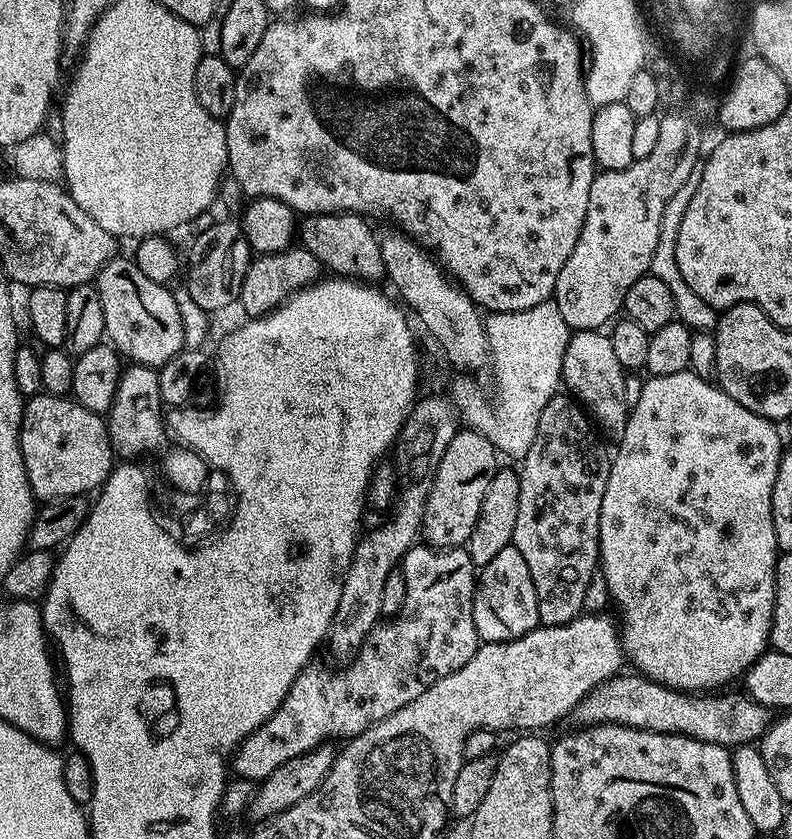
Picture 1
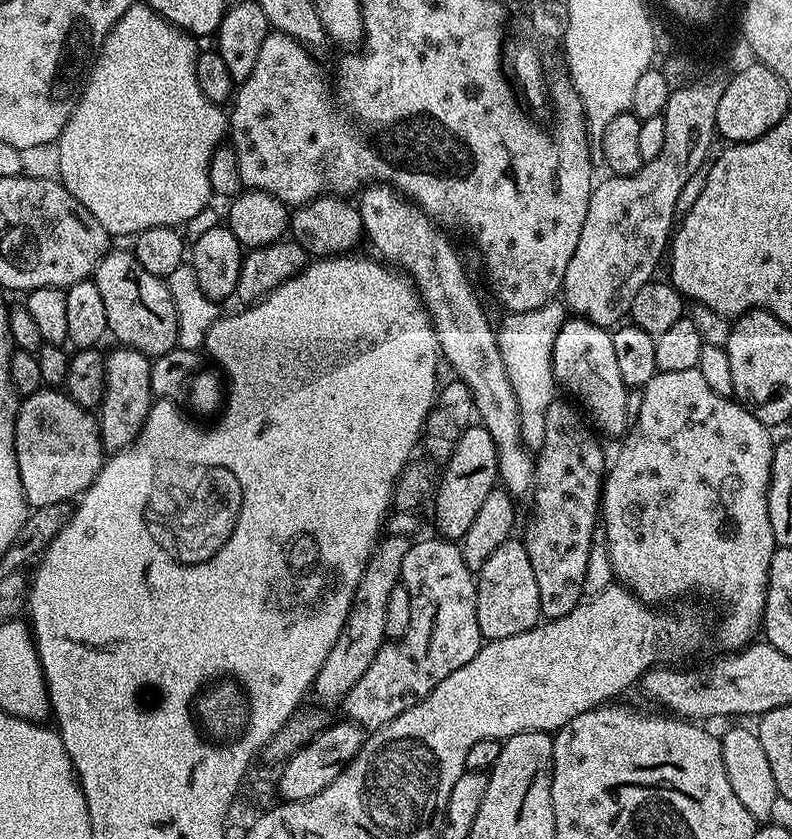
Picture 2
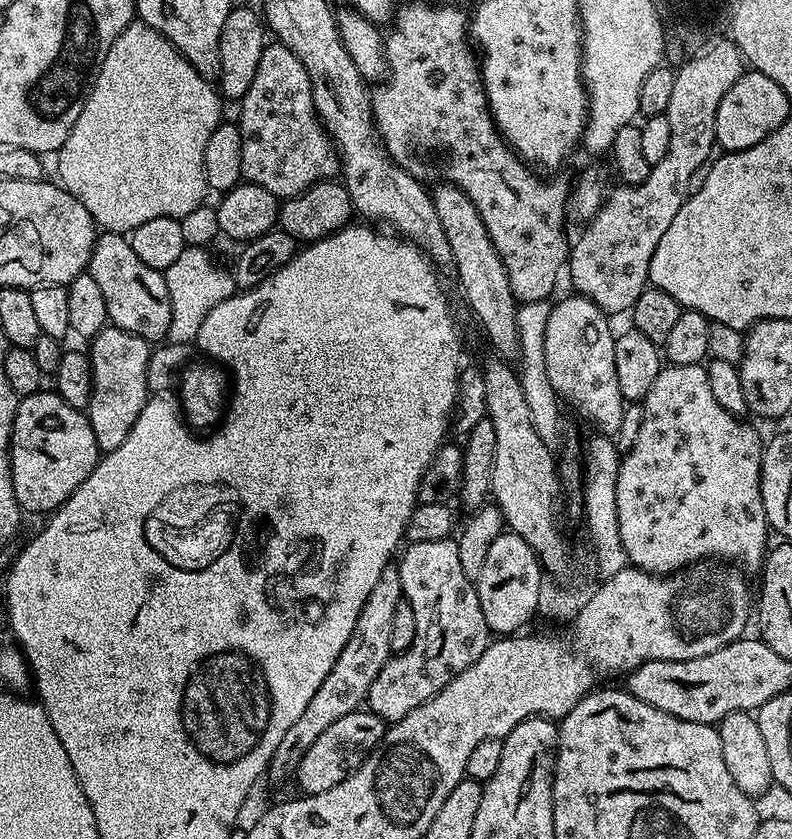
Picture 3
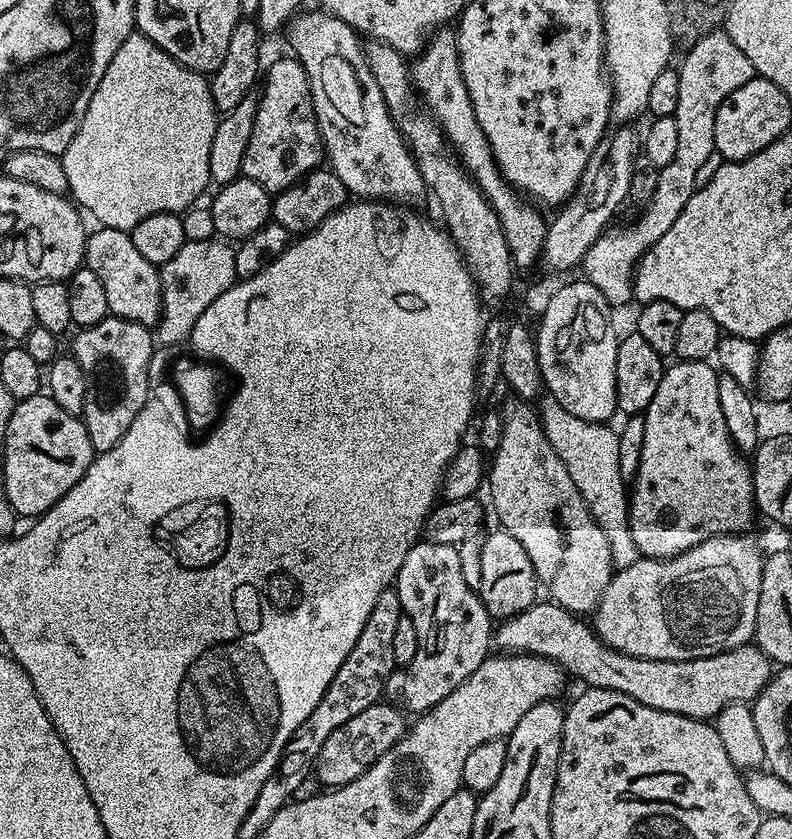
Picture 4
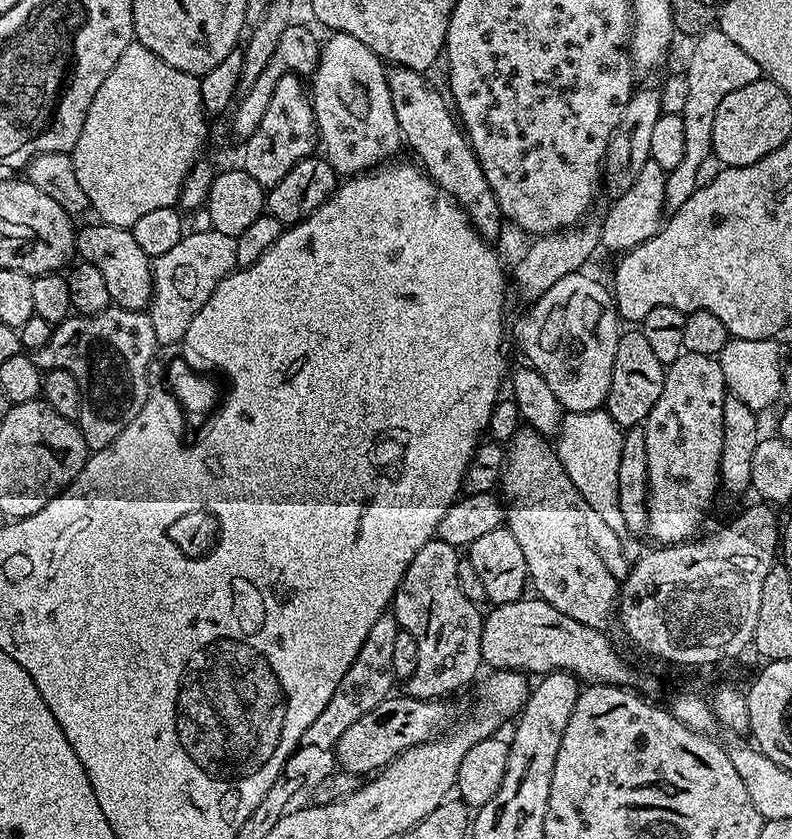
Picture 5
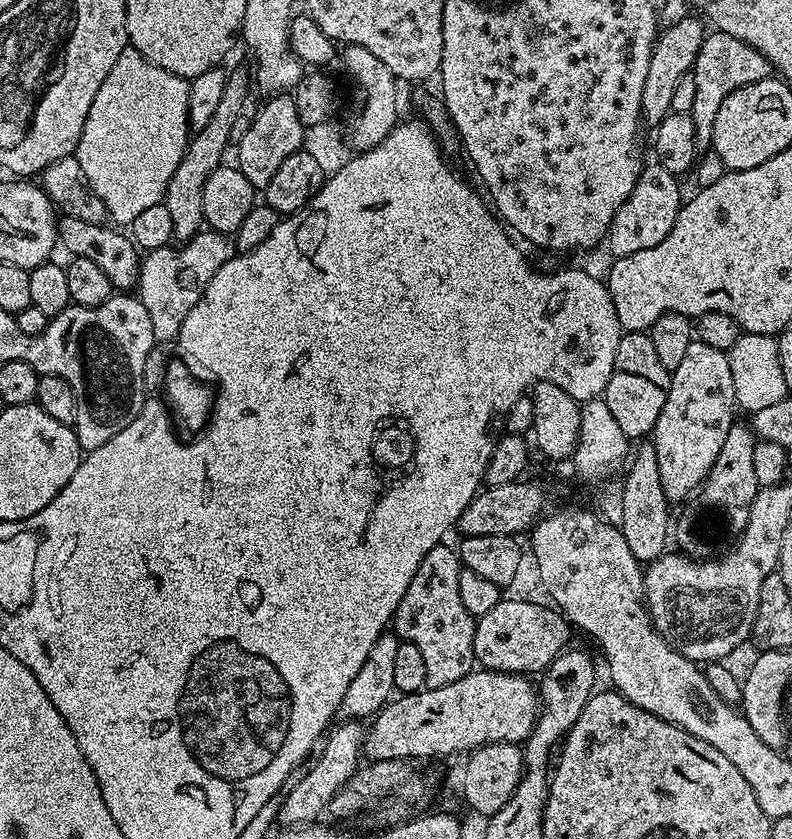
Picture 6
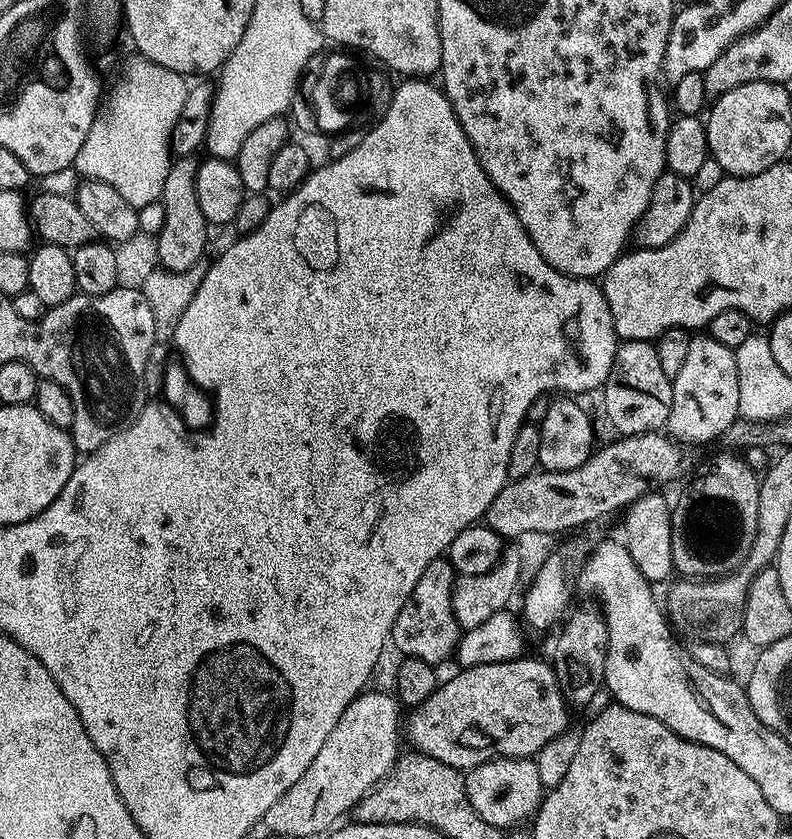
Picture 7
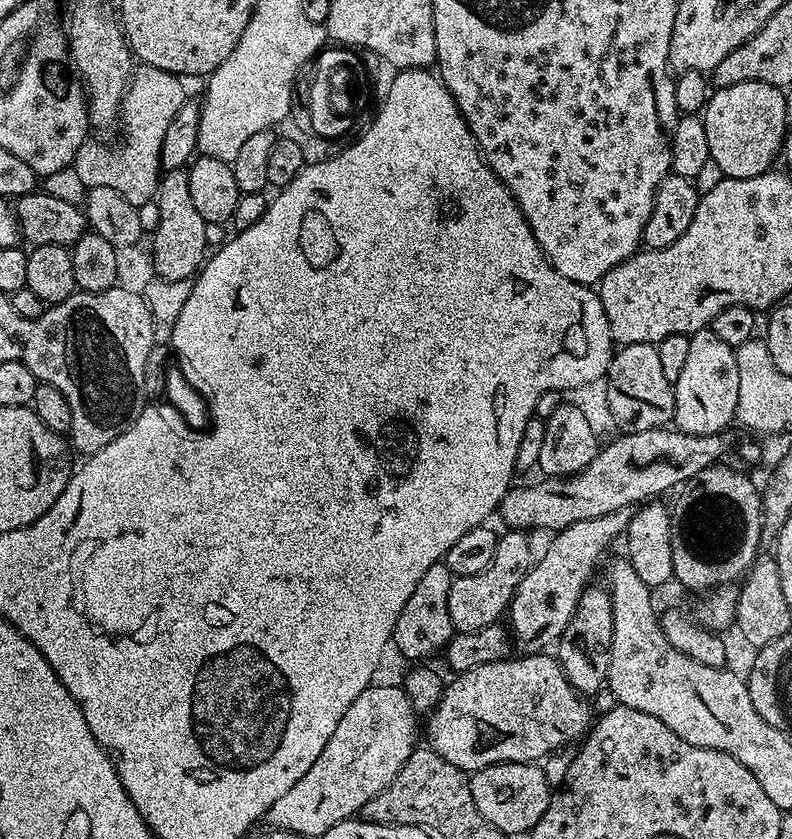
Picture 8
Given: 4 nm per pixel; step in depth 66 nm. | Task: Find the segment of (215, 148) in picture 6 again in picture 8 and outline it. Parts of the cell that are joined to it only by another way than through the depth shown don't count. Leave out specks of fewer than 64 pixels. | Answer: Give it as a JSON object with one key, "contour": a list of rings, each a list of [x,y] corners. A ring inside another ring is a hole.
{"contour":[[[175,168],[164,172],[160,178],[160,186],[156,190],[154,202],[158,206],[158,226],[151,233],[150,251],[153,258],[155,275],[162,280],[189,280],[199,273],[206,260],[208,248],[208,232],[210,225],[198,214],[190,194],[188,168]]]}

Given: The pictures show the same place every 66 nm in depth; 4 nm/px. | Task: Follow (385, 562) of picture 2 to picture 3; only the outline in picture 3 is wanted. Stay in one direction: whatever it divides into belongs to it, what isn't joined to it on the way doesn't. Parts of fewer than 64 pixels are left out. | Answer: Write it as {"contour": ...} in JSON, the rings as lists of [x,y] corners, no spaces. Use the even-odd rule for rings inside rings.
{"contour":[[[399,567],[384,568],[374,590],[370,590],[366,598],[366,606],[362,606],[362,614],[358,614],[358,622],[354,622],[354,634],[350,634],[350,642],[342,646],[342,654],[338,654],[334,666],[330,666],[330,674],[322,678],[318,694],[314,694],[314,698],[310,698],[310,706],[302,710],[302,718],[298,718],[298,722],[286,730],[282,742],[278,742],[278,750],[267,770],[267,775],[272,776],[274,783],[282,783],[287,776],[288,779],[295,777],[298,762],[302,762],[302,754],[310,750],[314,738],[318,738],[326,726],[338,722],[338,718],[343,718],[345,714],[357,711],[367,701],[370,686],[374,686],[374,678],[378,678],[382,666],[386,666],[388,657],[393,655],[390,633],[394,610],[403,595]]]}

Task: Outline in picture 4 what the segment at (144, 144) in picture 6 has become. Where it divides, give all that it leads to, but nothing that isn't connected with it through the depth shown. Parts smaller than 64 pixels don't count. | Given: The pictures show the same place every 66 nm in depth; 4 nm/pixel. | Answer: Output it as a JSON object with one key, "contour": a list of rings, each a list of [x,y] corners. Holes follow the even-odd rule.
{"contour":[[[139,30],[133,31],[132,35],[126,38],[126,42],[118,46],[118,54],[110,58],[110,66],[106,66],[106,74],[102,74],[102,82],[98,82],[98,90],[94,90],[94,98],[90,98],[90,106],[82,118],[78,134],[74,134],[70,146],[66,146],[66,150],[62,153],[71,199],[89,217],[92,215],[97,220],[95,222],[97,225],[117,228],[126,233],[131,233],[132,228],[138,226],[138,222],[142,222],[142,218],[150,218],[150,214],[163,212],[184,214],[184,211],[203,194],[204,187],[210,184],[210,146],[214,139],[217,121],[218,113],[212,101],[211,83],[201,73],[182,66],[173,56],[166,54],[166,50],[162,50]]]}

